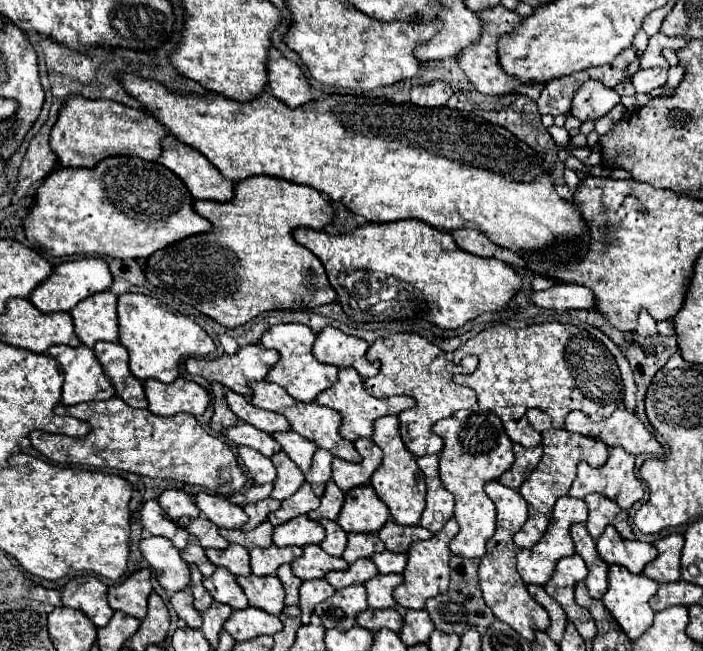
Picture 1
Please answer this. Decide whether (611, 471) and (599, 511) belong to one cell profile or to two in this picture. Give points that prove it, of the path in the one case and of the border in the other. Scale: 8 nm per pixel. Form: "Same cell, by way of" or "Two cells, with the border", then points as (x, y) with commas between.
Two cells, with the border (584, 499), (588, 494), (602, 494), (602, 496), (613, 500), (620, 508), (628, 511)

